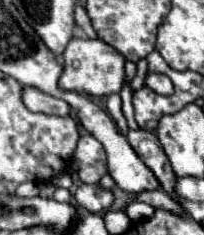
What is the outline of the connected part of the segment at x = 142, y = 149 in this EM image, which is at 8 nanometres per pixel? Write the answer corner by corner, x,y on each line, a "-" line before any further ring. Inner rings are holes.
128,130
128,142
134,148
134,152
140,156
140,160
154,172
158,178
162,190
166,190
172,198
174,196
174,172
170,168
170,162
166,154
162,152
162,144
158,142
154,132
144,132
144,130

